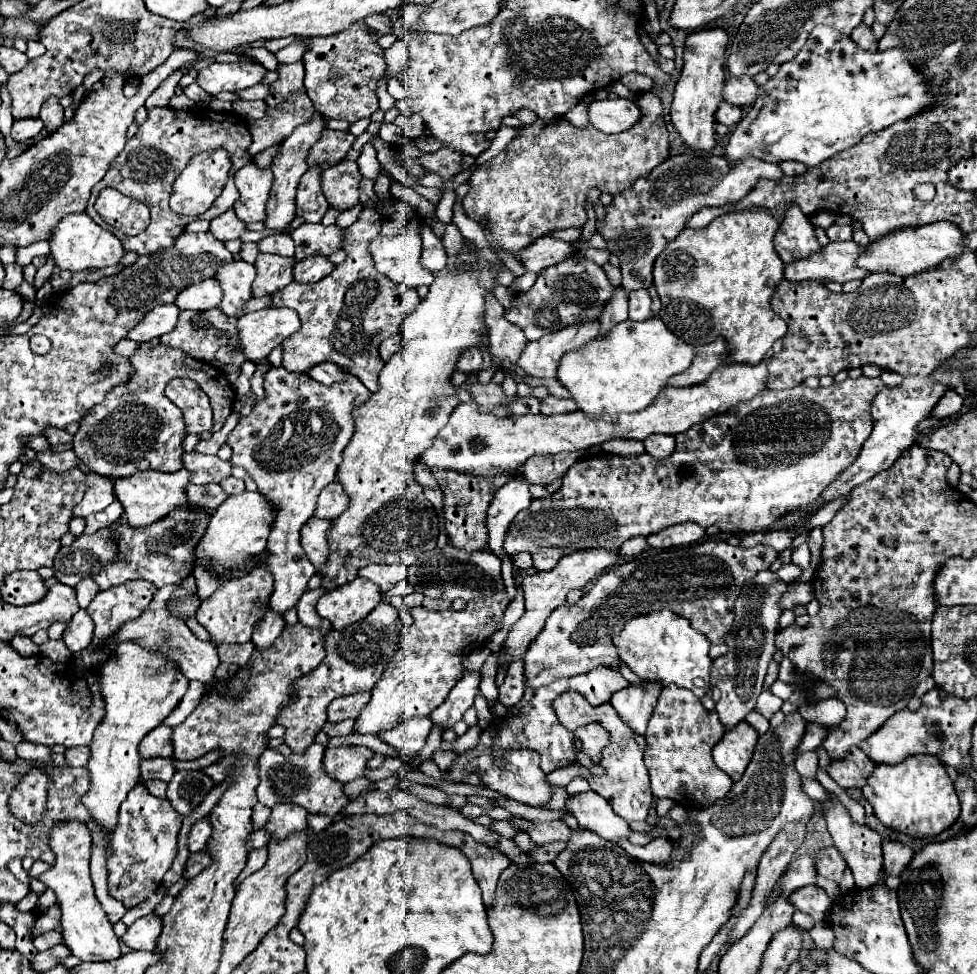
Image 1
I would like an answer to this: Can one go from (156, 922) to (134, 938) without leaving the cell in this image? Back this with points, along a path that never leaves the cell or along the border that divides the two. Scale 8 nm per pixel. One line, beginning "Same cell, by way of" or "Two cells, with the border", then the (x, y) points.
Same cell, by way of (145, 933)

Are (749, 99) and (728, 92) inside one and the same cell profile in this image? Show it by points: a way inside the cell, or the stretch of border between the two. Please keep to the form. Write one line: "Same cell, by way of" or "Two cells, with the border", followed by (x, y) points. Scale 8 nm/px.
Same cell, by way of (741, 87)

